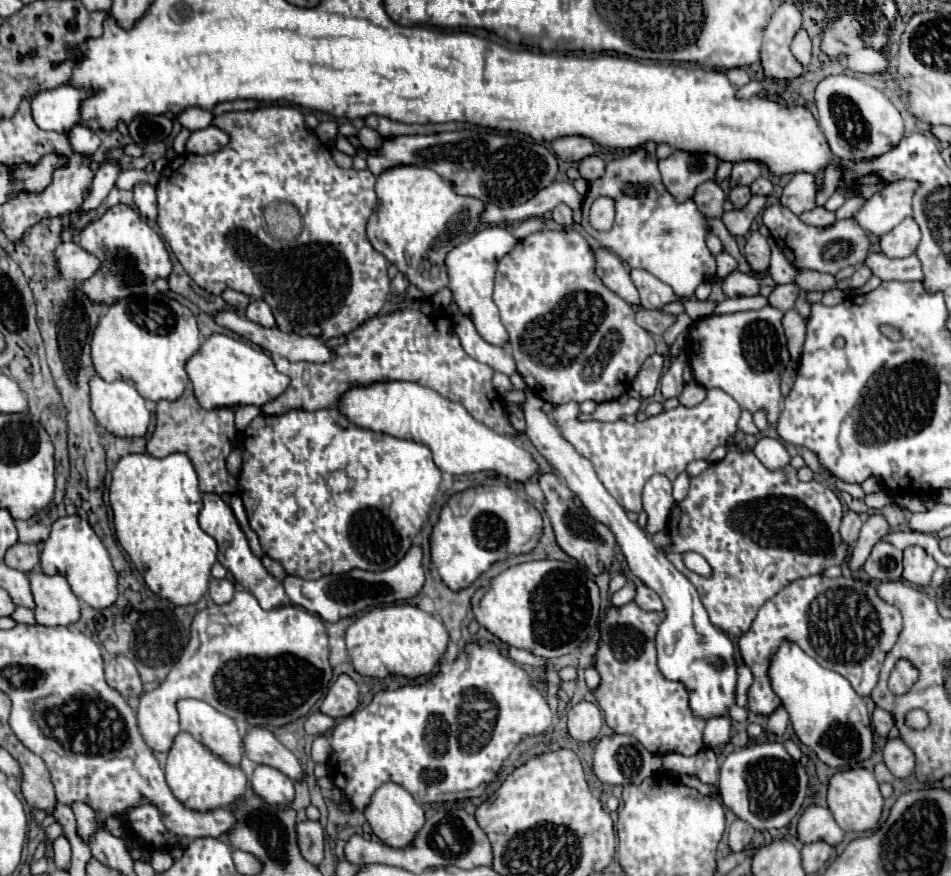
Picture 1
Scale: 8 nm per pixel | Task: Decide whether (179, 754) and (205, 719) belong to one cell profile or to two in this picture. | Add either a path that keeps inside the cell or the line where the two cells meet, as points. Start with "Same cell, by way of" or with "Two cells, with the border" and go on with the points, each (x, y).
Two cells, with the border (181, 731), (189, 732), (195, 740), (200, 740), (201, 744), (204, 744), (211, 752), (217, 753), (217, 756), (220, 756), (227, 764), (243, 764)

